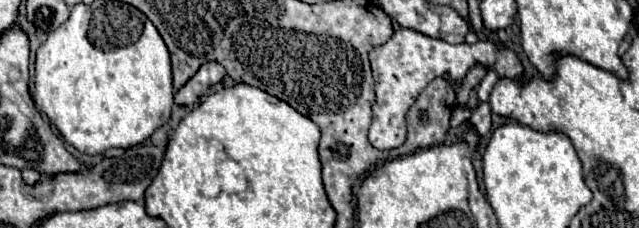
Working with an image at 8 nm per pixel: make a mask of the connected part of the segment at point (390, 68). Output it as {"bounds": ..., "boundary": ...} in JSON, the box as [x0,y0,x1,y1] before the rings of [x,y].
{"bounds":[369,29,523,149],"boundary":[[[397,29],[393,37],[379,47],[369,51],[369,61],[375,79],[377,101],[373,105],[373,123],[369,127],[369,143],[375,149],[395,149],[405,143],[405,113],[415,103],[419,91],[431,83],[435,77],[447,75],[457,81],[463,79],[467,69],[475,63],[483,63],[485,67],[495,67],[499,77],[519,77],[523,75],[523,65],[517,55],[509,49],[497,49],[491,41],[477,41],[475,45],[459,43],[451,45],[441,39],[431,39],[413,29]]]}

